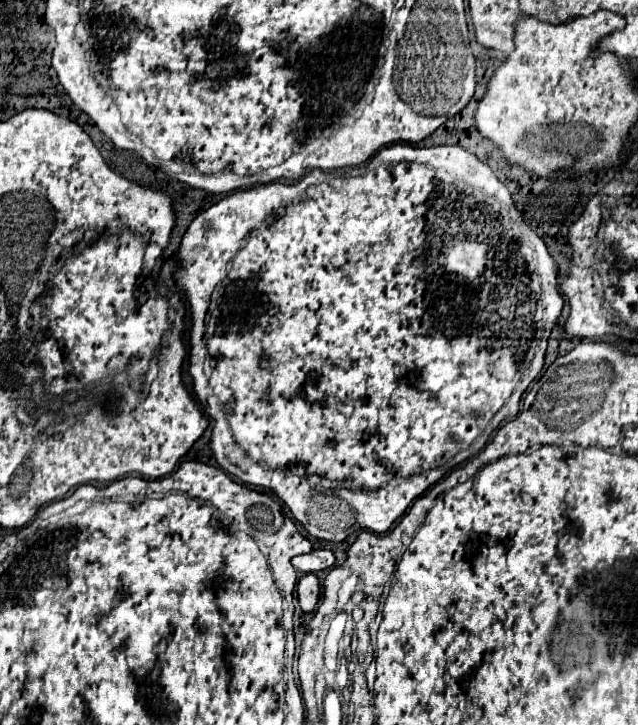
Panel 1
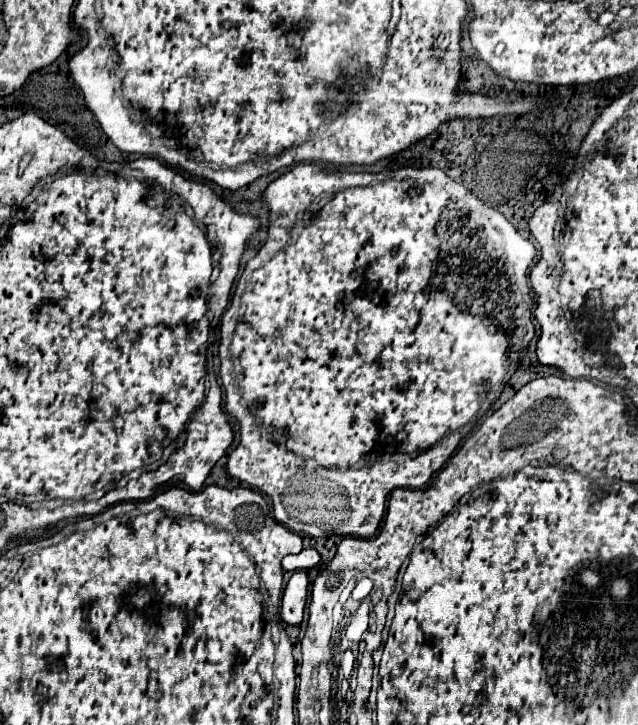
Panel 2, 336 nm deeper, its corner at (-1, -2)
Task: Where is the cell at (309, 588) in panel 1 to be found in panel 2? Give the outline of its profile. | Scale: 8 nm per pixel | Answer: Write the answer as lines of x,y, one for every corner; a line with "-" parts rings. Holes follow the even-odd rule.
299,571
293,573
291,579
287,581
285,593
283,593
283,609
281,609
281,619
289,625
299,625
305,613
305,603
307,603
307,573

